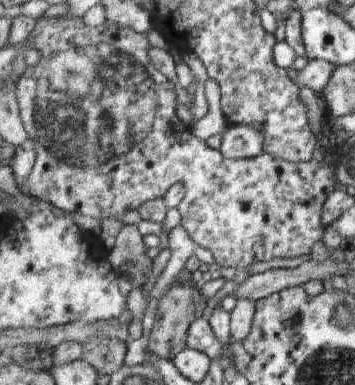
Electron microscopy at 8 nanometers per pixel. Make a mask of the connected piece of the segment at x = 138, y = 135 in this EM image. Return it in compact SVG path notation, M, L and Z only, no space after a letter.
M41 16L33 32L31 32L31 36L33 36L33 34L34 46L42 53L42 59L34 67L29 67L17 82L18 99L20 102L22 119L24 120L25 126L27 127L27 132L29 133L30 138L37 142L36 149L38 152L38 161L36 162L33 174L31 174L29 177L28 182L20 188L23 190L23 192L25 192L25 194L27 194L27 196L31 196L31 198L47 199L56 207L59 207L64 211L68 211L69 213L84 212L87 216L92 216L98 219L109 217L121 218L122 215L124 215L126 212L141 210L141 206L143 206L145 202L149 202L149 200L161 197L165 198L170 192L172 186L175 186L177 183L183 183L187 189L186 197L185 200L178 206L179 210L182 212L182 225L189 231L189 234L193 237L193 240L195 240L198 245L206 247L212 251L216 262L221 267L224 266L225 268L243 268L243 270L247 270L249 266L253 266L253 264L255 264L255 262L259 262L259 260L275 260L275 258L299 258L299 256L307 256L307 254L311 254L313 247L317 246L318 242L323 240L323 236L325 236L325 231L327 230L327 226L324 222L324 208L328 198L336 192L337 188L339 188L339 180L336 175L336 168L333 165L325 164L324 160L321 162L313 161L308 163L292 163L286 159L278 159L272 154L267 153L261 153L255 158L228 159L224 157L223 151L221 149L216 150L211 148L205 139L202 139L199 135L196 134L195 130L189 130L189 128L187 128L187 124L185 124L183 121L181 122L181 118L177 118L177 114L179 114L179 98L177 98L177 90L175 89L177 84L165 76L165 74L163 74L163 72L157 68L157 62L153 62L153 42L149 42L149 34L138 33L133 29L133 26L117 25L117 22L114 21L107 21L104 25L93 26L85 25L85 21L83 21L83 18L81 17L65 16L52 18Z

